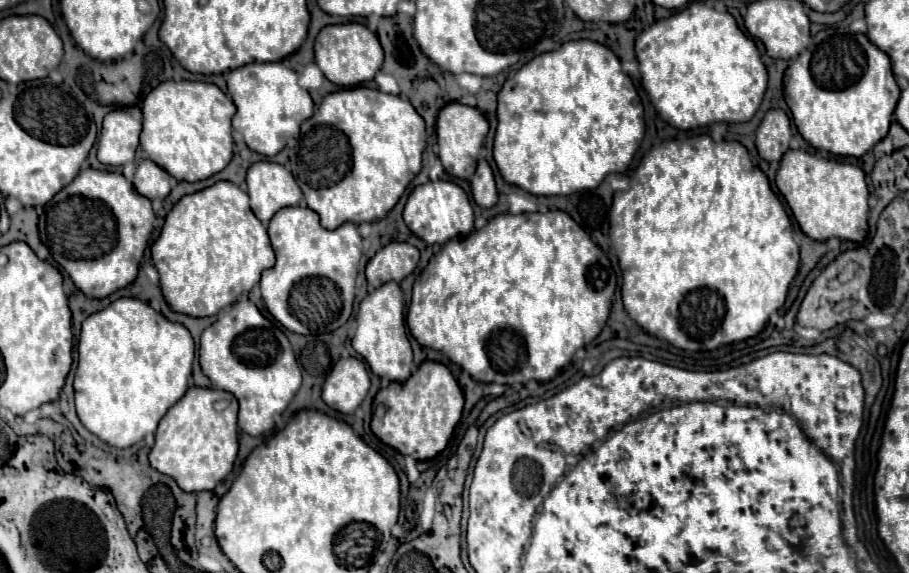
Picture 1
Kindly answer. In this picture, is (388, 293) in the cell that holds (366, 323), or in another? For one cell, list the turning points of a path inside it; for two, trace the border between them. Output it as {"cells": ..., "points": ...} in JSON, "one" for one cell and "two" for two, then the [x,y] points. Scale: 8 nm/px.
{"cells":"one","points":[[363,315]]}

